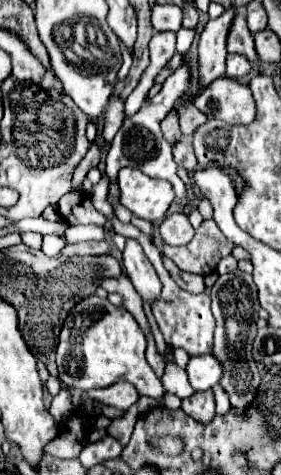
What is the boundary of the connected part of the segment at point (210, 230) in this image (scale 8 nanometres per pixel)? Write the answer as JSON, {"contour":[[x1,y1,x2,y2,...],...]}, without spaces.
{"contour":[[204,220,202,226,196,230,192,242,186,246,166,246,164,256,168,256,180,270,196,272,196,274,210,274,216,270,220,258,228,256,234,244,224,238,218,230,214,220]]}

